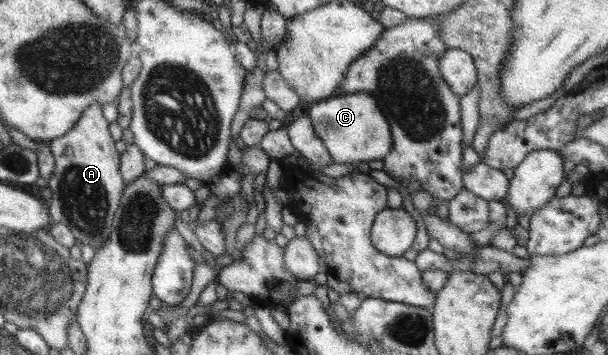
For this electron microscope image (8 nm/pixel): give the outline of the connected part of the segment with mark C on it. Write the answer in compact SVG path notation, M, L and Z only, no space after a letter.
M366 92L336 94L308 104L307 117L314 134L320 138L333 162L364 167L370 160L384 158L391 150L388 121L374 97Z

